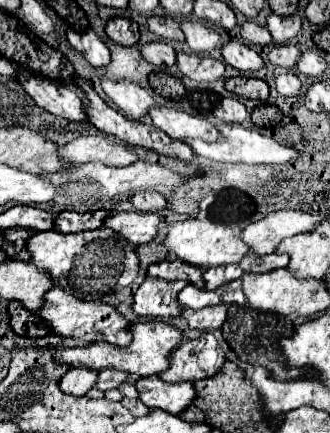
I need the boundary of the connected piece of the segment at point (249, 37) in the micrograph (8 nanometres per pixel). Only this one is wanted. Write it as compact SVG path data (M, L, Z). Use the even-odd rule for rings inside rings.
M245 21L241 25L241 37L251 45L261 45L261 47L267 47L267 45L273 43L269 29L261 27L261 25L253 23L253 21Z

